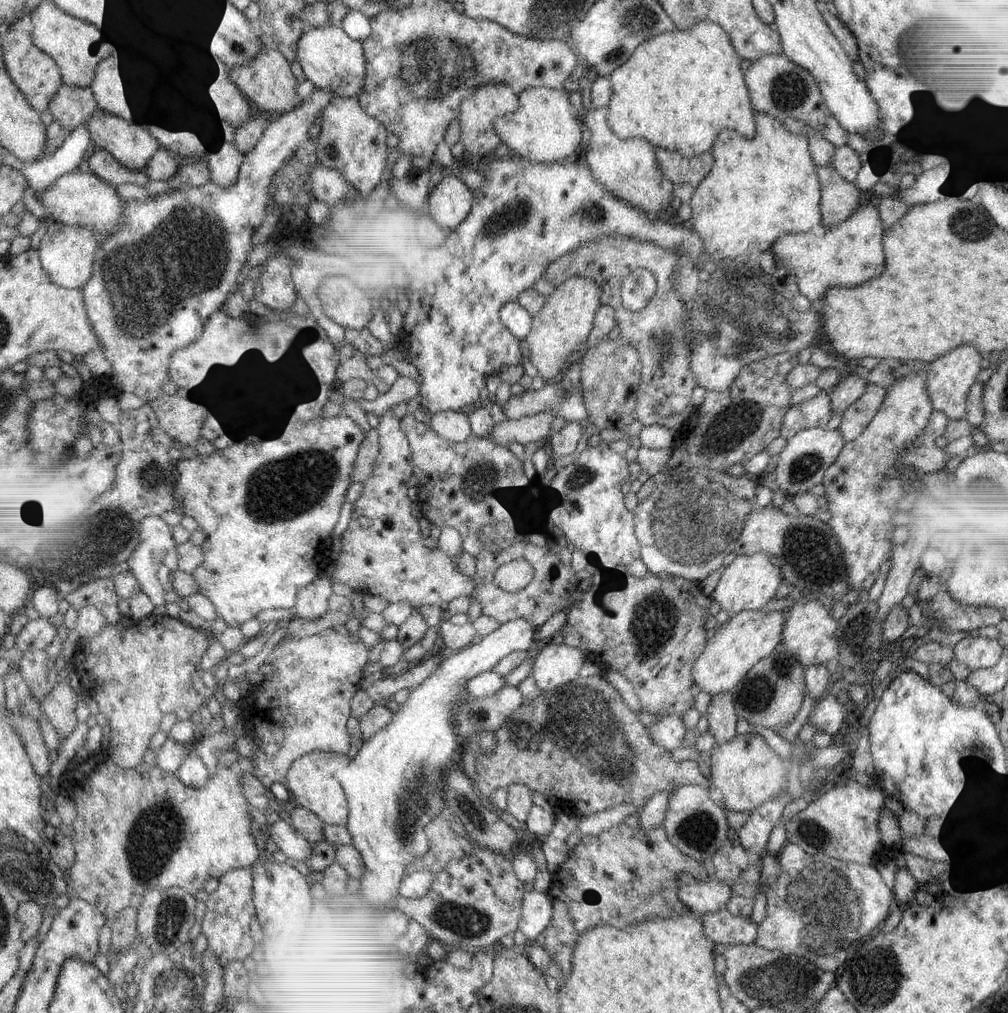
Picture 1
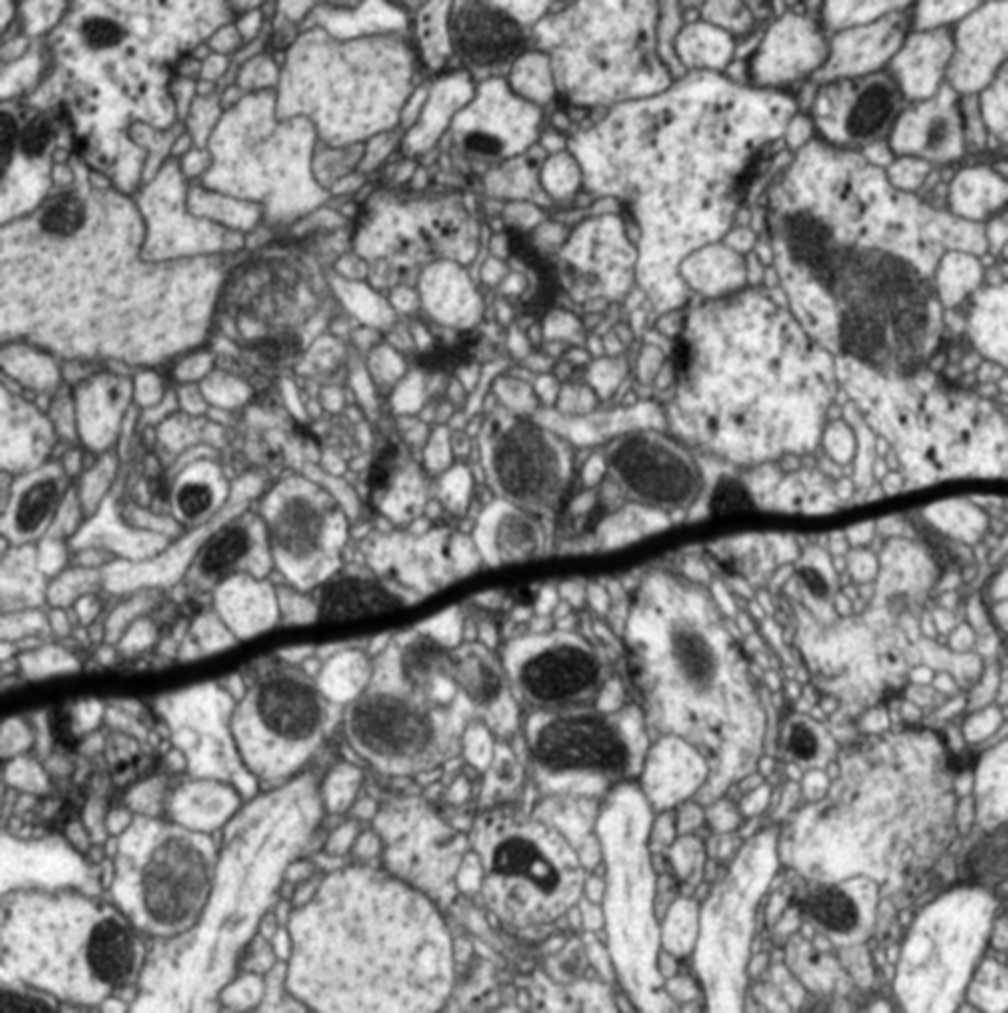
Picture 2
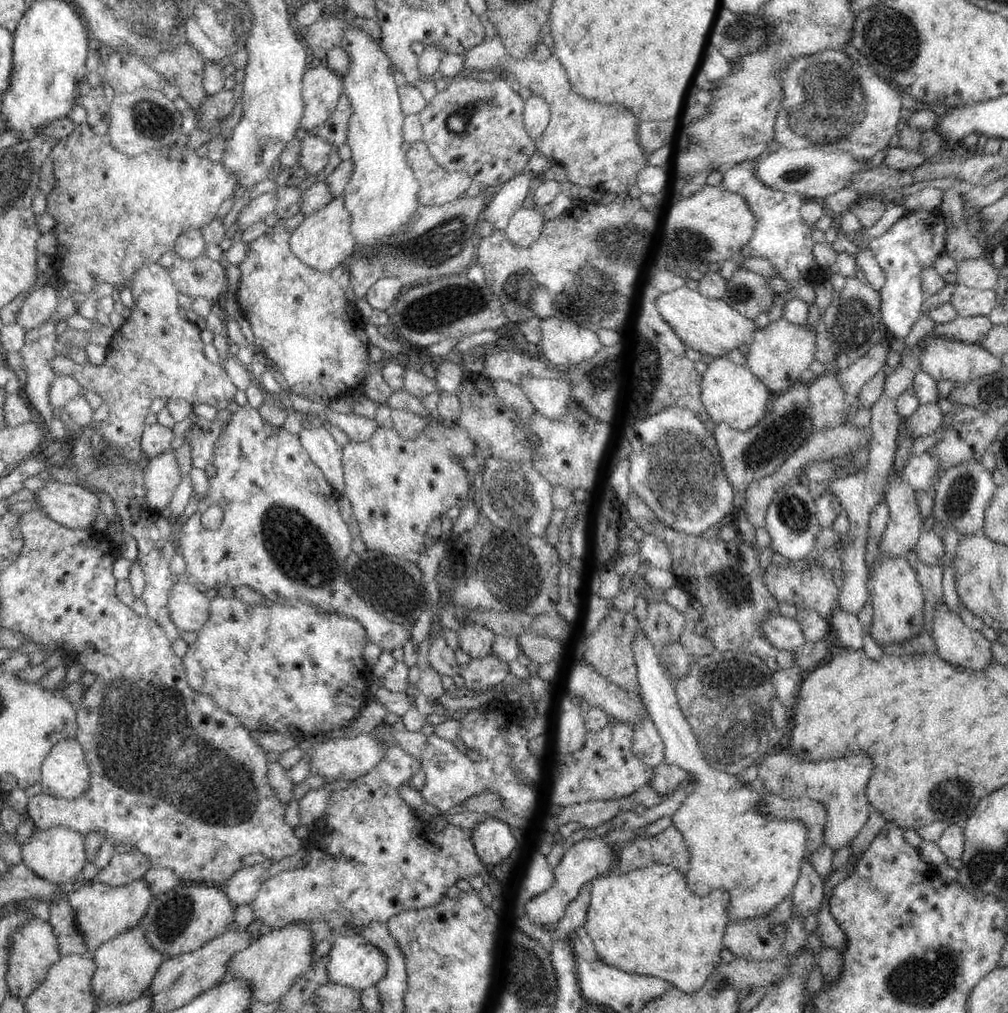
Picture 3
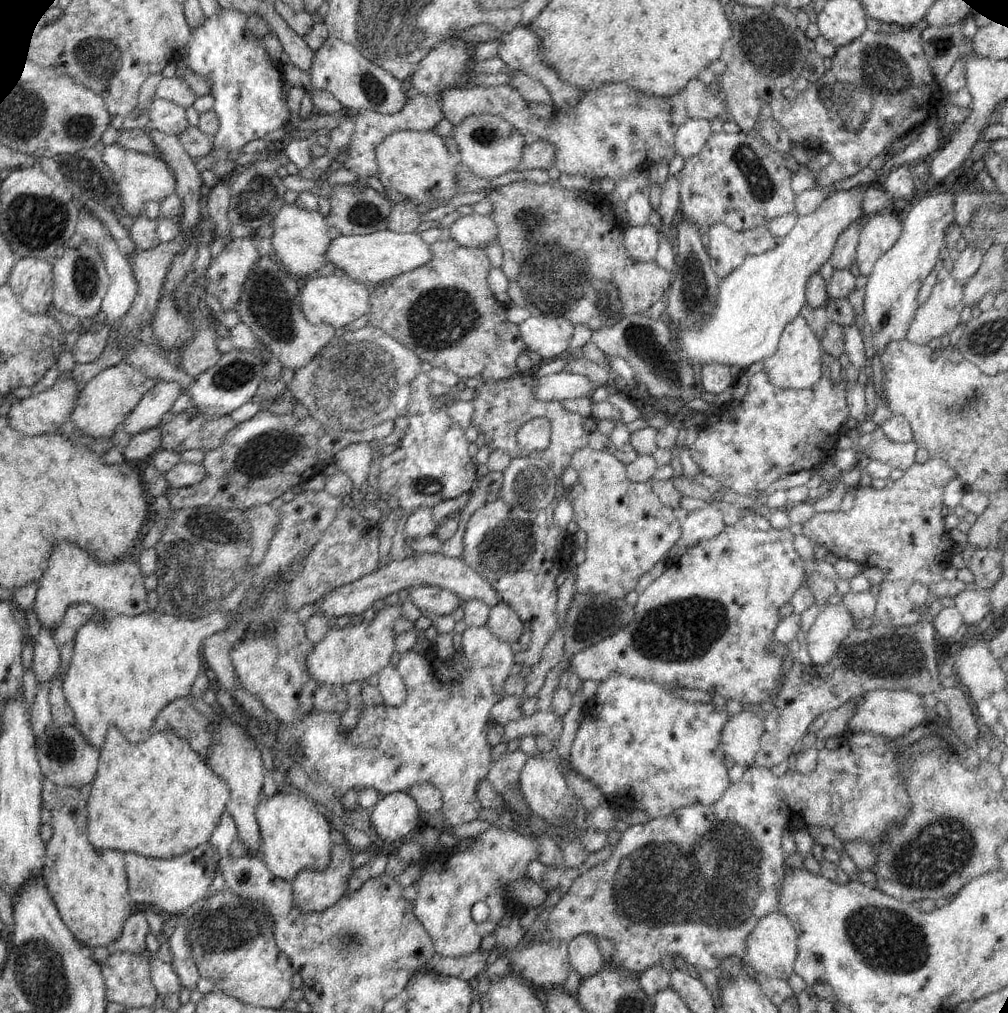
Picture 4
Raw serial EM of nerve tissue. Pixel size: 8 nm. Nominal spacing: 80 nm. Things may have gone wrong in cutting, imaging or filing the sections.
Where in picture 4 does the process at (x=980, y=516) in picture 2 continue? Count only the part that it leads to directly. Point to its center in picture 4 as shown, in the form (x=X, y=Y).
(x=890, y=713)

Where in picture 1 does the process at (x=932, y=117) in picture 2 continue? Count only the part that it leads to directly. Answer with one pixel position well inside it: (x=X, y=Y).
(x=134, y=146)

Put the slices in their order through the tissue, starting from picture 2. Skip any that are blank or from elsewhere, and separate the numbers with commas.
2, 3, 4, 1

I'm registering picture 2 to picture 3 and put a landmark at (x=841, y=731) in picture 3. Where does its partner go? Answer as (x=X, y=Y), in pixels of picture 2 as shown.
(x=161, y=292)

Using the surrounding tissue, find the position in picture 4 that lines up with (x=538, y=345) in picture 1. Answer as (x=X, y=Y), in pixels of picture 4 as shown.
(x=383, y=643)

